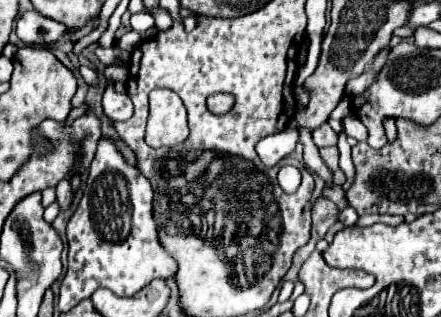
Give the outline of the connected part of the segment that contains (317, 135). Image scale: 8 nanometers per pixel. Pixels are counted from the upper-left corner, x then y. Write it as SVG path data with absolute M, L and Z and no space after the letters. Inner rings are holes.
M326 121L321 127L313 130L313 140L315 144L321 148L321 146L333 146L337 145L339 135L335 134L333 128Z

